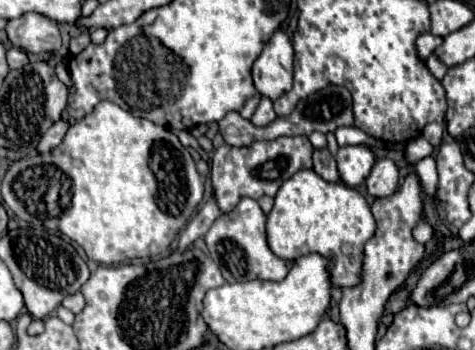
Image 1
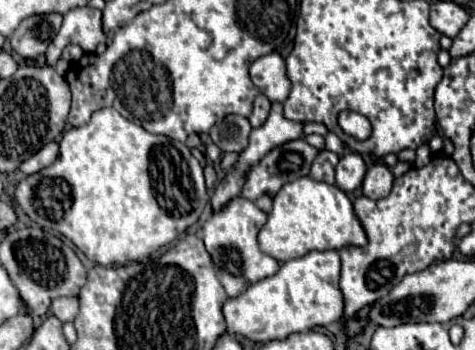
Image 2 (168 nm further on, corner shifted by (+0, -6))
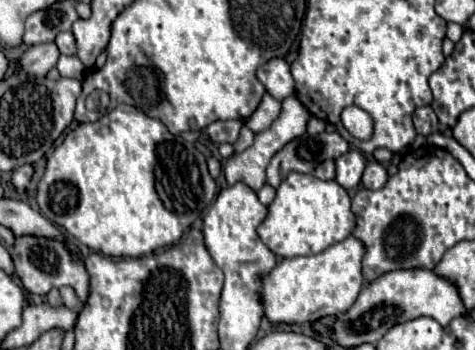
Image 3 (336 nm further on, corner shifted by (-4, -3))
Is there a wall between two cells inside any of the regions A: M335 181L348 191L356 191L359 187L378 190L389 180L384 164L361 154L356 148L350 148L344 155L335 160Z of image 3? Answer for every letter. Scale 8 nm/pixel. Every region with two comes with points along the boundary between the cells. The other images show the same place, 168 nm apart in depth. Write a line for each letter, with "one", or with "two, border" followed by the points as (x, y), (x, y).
A: two, border (369, 159), (360, 179), (361, 186)

